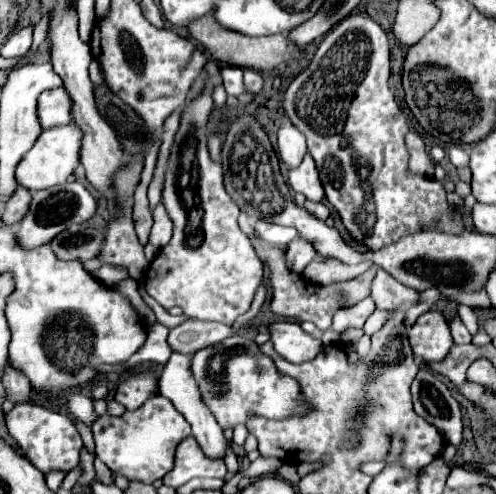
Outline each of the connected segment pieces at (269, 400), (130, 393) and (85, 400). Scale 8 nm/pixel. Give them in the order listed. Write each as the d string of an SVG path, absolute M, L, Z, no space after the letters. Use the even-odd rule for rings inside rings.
M230 336L214 346L206 346L194 354L192 360L192 372L200 386L202 400L212 410L216 422L222 428L234 428L236 424L244 424L250 414L260 414L270 420L282 420L292 414L304 414L308 412L308 406L302 400L298 382L292 378L282 378L274 362L260 352L260 348L254 344L254 340L242 338L242 336ZM216 350L224 350L222 354L216 354ZM214 358L220 358L222 368L212 376L210 364Z
M152 372L130 374L124 382L118 384L114 400L126 406L126 410L140 408L148 398L158 394L158 380Z
M78 392L66 396L66 406L68 406L68 410L70 410L74 416L78 416L84 424L88 424L88 426L96 420L96 416L94 416L94 412L92 412L92 404L94 404L94 402L92 402L88 396L78 394Z

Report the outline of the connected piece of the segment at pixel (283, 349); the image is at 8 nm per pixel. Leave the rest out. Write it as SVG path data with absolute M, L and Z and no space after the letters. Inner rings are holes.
M288 320L272 322L268 324L266 330L270 334L274 350L292 364L302 364L306 360L312 360L322 346L322 340L306 334L298 322L288 322Z

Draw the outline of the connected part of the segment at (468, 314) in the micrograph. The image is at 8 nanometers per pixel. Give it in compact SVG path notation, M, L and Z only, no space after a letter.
M458 304L457 311L458 314L461 316L461 320L468 328L468 331L470 331L472 335L476 334L476 331L478 330L478 322L472 308L464 304Z

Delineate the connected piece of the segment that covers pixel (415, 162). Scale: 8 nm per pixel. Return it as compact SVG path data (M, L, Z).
M410 132L406 136L406 146L408 146L408 152L410 152L410 160L408 160L408 170L418 176L428 176L432 178L434 176L434 162L422 142L422 138L416 134L416 132Z

